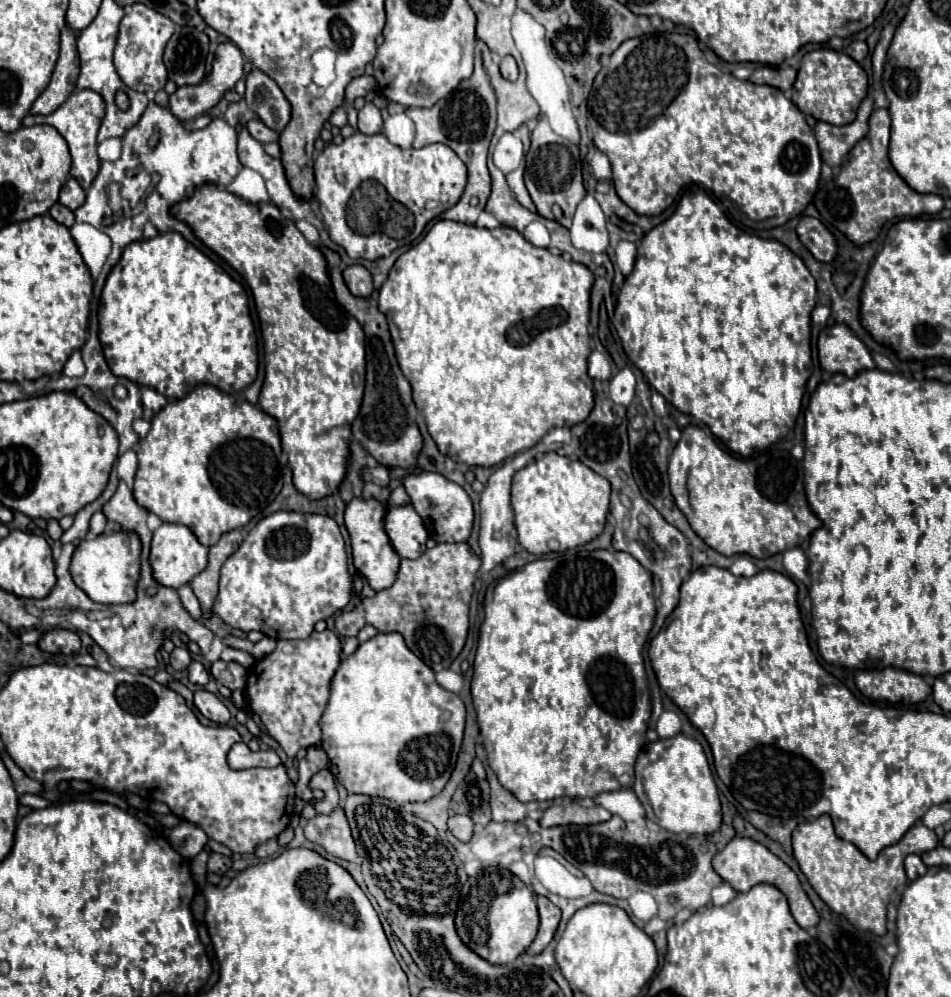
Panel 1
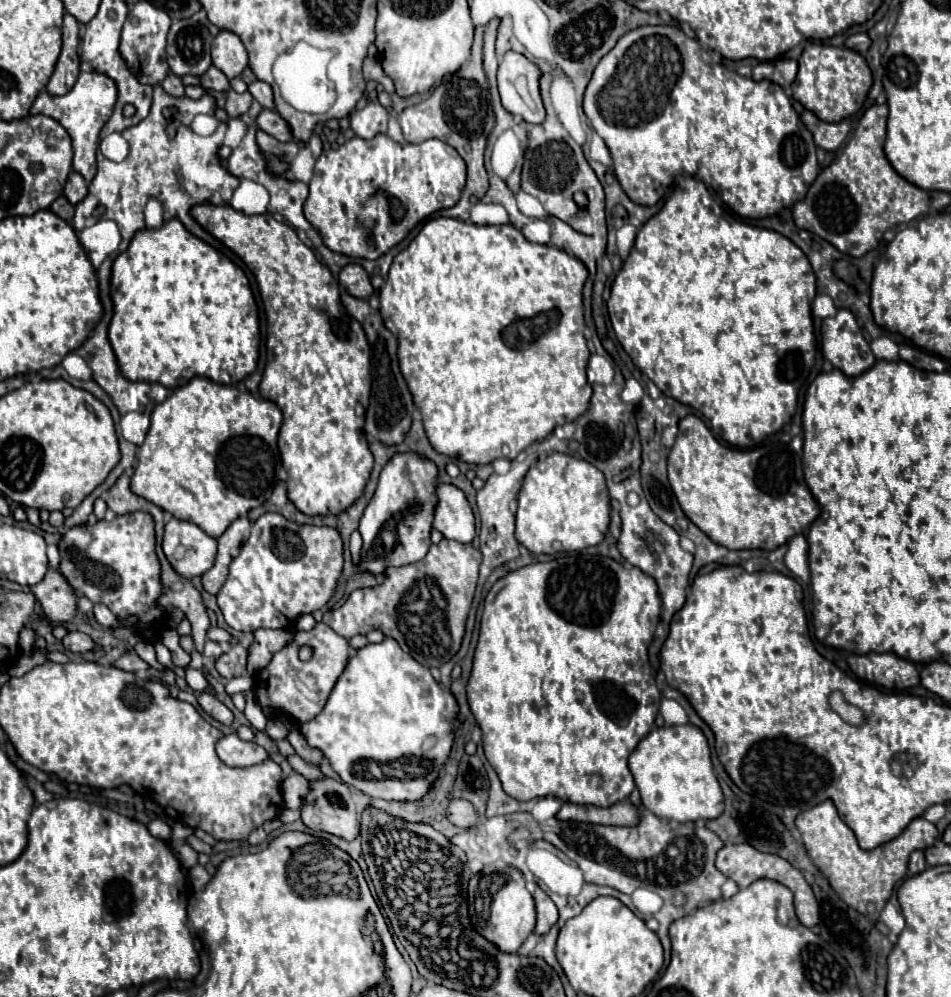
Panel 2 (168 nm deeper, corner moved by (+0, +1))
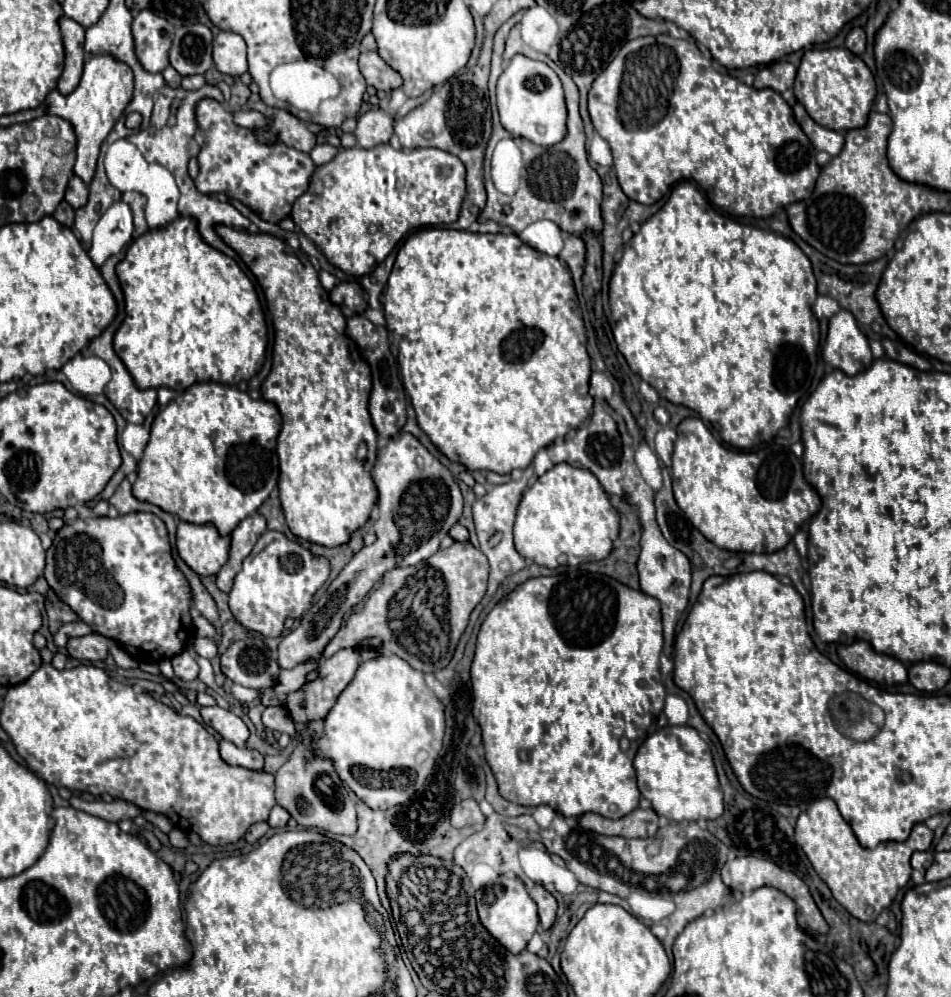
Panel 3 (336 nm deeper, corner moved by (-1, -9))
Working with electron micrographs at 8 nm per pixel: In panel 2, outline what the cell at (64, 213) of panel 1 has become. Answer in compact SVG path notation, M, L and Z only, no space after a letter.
M65 195L57 197L57 199L51 203L51 211L53 211L55 215L59 215L61 219L65 219L65 221L71 221L71 219L73 219L73 205L67 201Z

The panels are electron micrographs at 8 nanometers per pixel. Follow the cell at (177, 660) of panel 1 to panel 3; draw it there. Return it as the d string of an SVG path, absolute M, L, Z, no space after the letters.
M182 651L178 655L174 655L172 659L172 667L174 667L174 673L178 679L182 681L192 681L198 677L198 663L194 661L194 655L190 651Z

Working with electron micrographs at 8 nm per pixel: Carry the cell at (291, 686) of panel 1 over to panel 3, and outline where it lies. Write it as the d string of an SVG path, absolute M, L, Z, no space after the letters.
M340 649L330 659L324 659L322 665L320 665L320 669L318 669L318 677L314 681L308 681L298 691L288 693L288 697L286 697L286 709L288 709L290 717L296 723L322 721L328 715L328 711L332 709L332 705L336 703L338 695L344 691L344 687L352 681L358 665L360 663L358 663L358 651L356 649Z

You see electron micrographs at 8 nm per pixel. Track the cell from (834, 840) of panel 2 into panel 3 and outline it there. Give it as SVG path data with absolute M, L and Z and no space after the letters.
M832 799L814 801L796 821L796 843L810 859L816 873L830 887L834 899L856 919L864 923L876 921L876 917L886 909L896 893L910 881L910 857L914 851L928 851L932 845L932 831L918 823L910 837L902 843L880 843L876 849L860 847L850 825L842 819L836 803Z

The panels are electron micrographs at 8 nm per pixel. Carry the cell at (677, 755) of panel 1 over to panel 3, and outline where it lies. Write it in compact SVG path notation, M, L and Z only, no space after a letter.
M690 725L664 727L650 735L634 757L638 789L652 803L652 809L668 821L698 821L718 819L724 811L722 789L714 769L714 759L708 743Z

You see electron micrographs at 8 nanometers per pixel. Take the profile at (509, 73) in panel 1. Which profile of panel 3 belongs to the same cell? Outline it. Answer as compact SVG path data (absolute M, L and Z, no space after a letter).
M516 55L496 85L500 123L514 137L524 137L532 143L550 147L564 139L566 135L566 105L564 91L558 75L542 61Z

